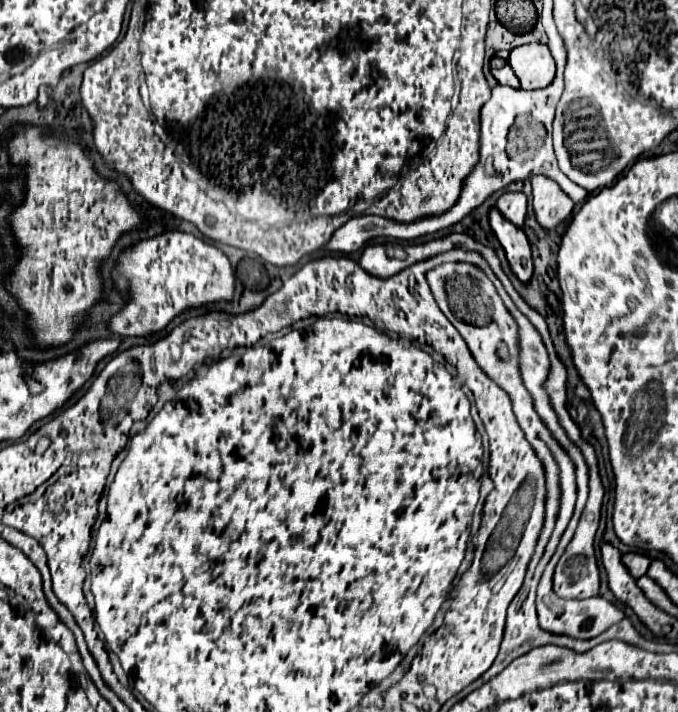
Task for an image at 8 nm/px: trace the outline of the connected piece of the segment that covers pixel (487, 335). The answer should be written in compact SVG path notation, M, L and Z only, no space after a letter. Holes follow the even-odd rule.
M450 262L450 264L442 264L434 270L428 272L428 284L430 290L440 306L440 310L444 312L444 316L454 324L454 328L460 332L460 336L464 338L464 342L468 344L474 360L478 362L478 366L482 366L484 374L488 378L492 378L510 398L512 402L512 410L514 416L524 432L524 436L528 438L530 434L540 438L548 448L550 448L550 430L538 420L530 396L522 386L520 380L520 372L518 372L518 328L514 318L510 316L510 312L506 310L506 306L502 304L500 296L496 294L492 282L486 278L486 274L482 270L478 270L472 264L460 264L460 262ZM504 342L508 348L508 360L502 362L496 354L496 344Z

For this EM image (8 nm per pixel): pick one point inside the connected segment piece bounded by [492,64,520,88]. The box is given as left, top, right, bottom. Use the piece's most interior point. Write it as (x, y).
(504, 75)

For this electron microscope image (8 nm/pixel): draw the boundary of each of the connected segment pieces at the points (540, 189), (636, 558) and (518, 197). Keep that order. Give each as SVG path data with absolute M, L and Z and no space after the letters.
M534 176L530 178L530 184L534 216L542 228L552 230L572 214L574 202L558 188L556 182L546 176Z
M630 552L630 554L624 554L622 556L622 564L628 568L628 572L632 574L632 578L638 580L642 574L646 574L646 570L650 566L650 558L646 558L642 554Z
M508 192L508 194L502 194L498 198L498 204L496 208L500 210L500 214L512 222L514 226L522 228L524 224L524 216L526 216L526 196L522 192Z

